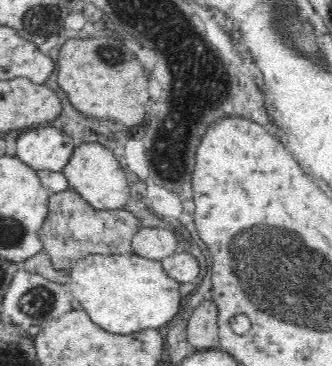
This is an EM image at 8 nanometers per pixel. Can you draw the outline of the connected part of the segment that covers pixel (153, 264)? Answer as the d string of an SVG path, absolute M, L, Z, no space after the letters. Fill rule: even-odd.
M93 252L74 261L68 268L69 286L94 324L108 332L128 335L141 329L158 329L185 305L180 283L164 272L162 263L134 252L103 254Z

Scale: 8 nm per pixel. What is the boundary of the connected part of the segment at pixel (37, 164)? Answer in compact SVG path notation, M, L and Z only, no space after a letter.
M53 126L25 130L16 141L16 158L37 169L61 172L72 153L74 140Z

